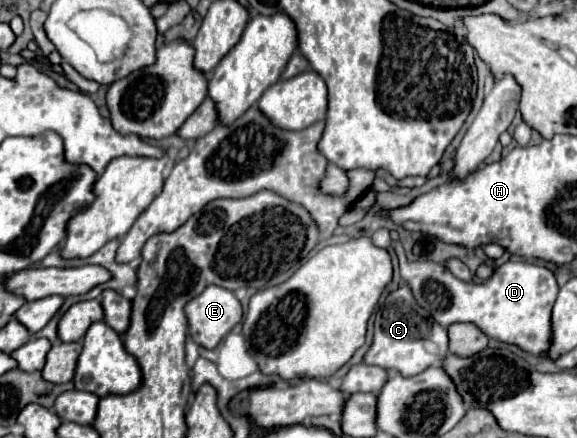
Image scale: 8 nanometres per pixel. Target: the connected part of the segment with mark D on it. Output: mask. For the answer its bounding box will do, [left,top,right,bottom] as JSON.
[398,252,558,354]

